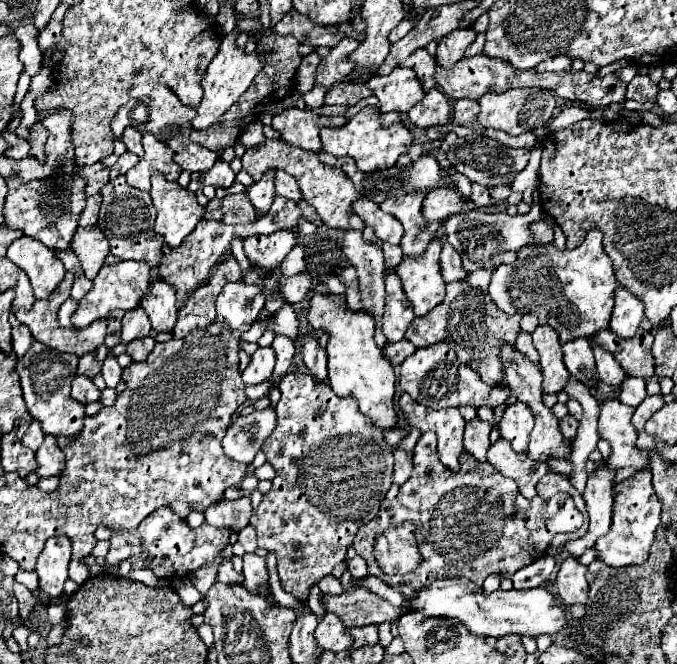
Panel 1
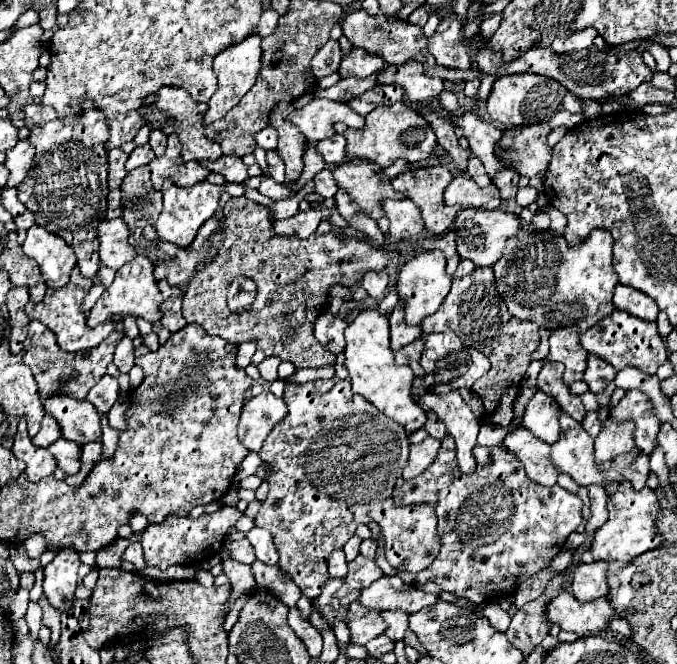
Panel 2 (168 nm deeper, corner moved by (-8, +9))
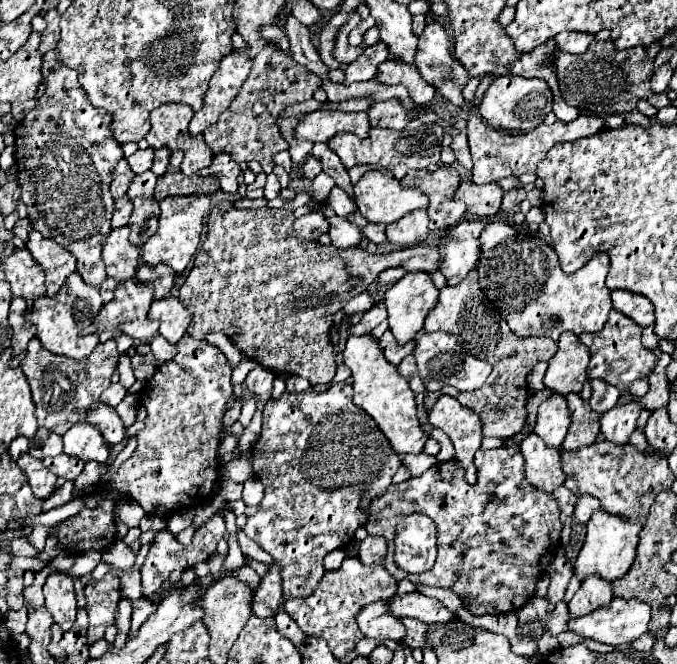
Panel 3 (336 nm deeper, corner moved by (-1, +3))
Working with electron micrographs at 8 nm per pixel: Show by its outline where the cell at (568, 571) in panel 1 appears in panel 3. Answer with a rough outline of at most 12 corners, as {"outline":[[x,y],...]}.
{"outline":[[591,575],[569,601],[571,617],[609,607],[611,583]]}

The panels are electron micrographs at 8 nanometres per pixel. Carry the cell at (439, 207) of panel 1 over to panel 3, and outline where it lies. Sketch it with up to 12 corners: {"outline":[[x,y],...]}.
{"outline":[[463,181],[453,199],[471,215],[489,219],[501,207],[497,183]]}

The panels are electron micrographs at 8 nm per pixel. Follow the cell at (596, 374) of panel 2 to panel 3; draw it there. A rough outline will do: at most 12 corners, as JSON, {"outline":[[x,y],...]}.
{"outline":[[593,379],[593,411],[603,413],[617,405],[621,391]]}

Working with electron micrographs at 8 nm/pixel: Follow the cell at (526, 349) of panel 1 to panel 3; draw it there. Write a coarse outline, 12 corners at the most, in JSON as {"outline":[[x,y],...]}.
{"outline":[[579,395],[567,397],[573,413],[563,451],[593,445],[599,415]]}

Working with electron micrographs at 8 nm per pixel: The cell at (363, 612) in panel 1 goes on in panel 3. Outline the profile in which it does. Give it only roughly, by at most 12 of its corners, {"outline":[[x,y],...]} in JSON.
{"outline":[[421,593],[389,599],[391,613],[427,625],[459,619],[441,601]]}

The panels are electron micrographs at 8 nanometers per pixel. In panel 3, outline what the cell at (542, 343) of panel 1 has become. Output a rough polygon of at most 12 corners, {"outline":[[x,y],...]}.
{"outline":[[563,333],[549,361],[545,387],[581,393],[589,351]]}

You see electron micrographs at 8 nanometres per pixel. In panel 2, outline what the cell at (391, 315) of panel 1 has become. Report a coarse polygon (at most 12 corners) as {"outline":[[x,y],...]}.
{"outline":[[404,305],[390,317],[390,343],[400,349],[422,335],[420,325],[404,321]]}

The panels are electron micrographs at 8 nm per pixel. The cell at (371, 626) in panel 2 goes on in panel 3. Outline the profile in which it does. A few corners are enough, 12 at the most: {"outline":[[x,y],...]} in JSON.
{"outline":[[387,601],[361,609],[357,623],[369,639],[401,641],[405,625]]}

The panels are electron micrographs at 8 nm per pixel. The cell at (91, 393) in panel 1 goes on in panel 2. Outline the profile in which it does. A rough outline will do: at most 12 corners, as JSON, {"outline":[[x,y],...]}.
{"outline":[[104,375],[86,397],[98,413],[118,399],[118,381]]}

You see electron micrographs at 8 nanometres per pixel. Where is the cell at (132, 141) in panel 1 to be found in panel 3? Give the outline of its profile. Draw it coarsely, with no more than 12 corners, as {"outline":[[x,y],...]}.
{"outline":[[165,147],[155,151],[151,171],[165,175],[171,151]]}

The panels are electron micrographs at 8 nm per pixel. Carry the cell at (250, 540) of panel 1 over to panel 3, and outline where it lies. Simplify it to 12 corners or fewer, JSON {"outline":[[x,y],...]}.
{"outline":[[277,565],[261,577],[253,613],[275,617],[283,603]]}

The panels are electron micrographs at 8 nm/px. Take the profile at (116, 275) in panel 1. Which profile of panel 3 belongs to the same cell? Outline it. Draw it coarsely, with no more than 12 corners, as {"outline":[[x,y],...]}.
{"outline":[[123,281],[91,333],[121,329],[149,343],[159,323],[147,319],[153,285]]}

